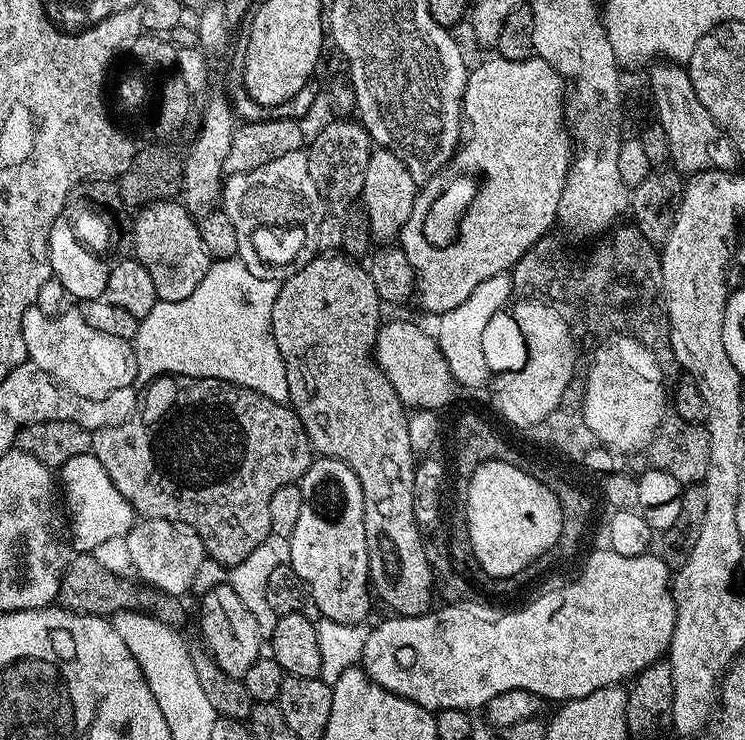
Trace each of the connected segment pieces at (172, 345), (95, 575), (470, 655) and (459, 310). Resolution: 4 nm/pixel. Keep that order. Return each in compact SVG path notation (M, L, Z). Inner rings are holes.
M238 258L209 263L206 278L198 282L198 290L182 302L159 301L138 326L134 341L136 349L136 379L155 380L158 376L201 376L218 378L231 384L252 388L258 394L279 404L288 404L286 366L272 333L272 311L278 291L277 281L258 278Z
M77 553L73 555L64 568L64 576L60 582L59 603L71 612L81 612L84 615L113 617L118 612L135 611L149 608L151 615L163 624L175 628L182 627L186 610L179 597L166 595L164 592L153 591L151 598L122 578L119 573L107 570L106 566L97 560L93 553Z
M600 547L589 554L580 577L565 586L560 605L552 613L548 613L546 601L536 600L521 612L501 611L501 616L493 620L482 616L481 609L447 603L420 616L389 615L389 620L369 631L362 657L364 673L378 686L433 714L451 708L480 710L494 694L506 694L506 690L530 690L545 701L563 702L586 698L594 690L611 684L631 681L646 666L661 659L672 641L676 607L670 569L660 554L623 556L611 547Z
M486 278L486 282L474 286L474 294L470 294L466 302L439 317L440 329L435 330L434 337L457 385L465 381L476 384L484 379L486 361L482 354L482 333L490 318L509 303L511 286L512 282L502 282L496 286L494 278Z

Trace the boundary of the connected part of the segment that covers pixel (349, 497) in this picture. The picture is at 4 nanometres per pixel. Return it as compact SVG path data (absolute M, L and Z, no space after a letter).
M316 458L298 483L302 490L302 511L294 525L294 534L288 537L290 558L287 563L296 571L323 619L364 624L374 596L368 579L362 482L358 482L358 474L340 460Z

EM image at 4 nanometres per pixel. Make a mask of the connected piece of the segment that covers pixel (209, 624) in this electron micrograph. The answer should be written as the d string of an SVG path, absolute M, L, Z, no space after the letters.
M225 582L203 593L201 600L204 600L200 604L200 636L204 639L203 647L223 672L237 678L244 677L246 670L250 670L250 666L254 666L254 662L262 654L262 635L254 614L250 613L242 598Z

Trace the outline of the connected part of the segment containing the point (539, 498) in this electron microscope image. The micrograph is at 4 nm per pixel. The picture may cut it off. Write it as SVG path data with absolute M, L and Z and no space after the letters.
M488 460L474 470L463 493L464 520L468 523L466 539L475 556L484 560L488 572L496 572L500 577L512 576L534 564L558 542L562 533L563 508L554 491L543 485L542 481L518 466L500 460Z

